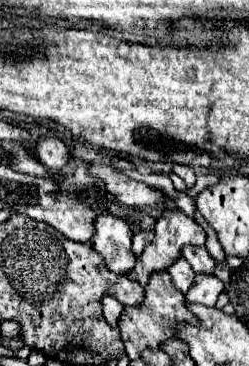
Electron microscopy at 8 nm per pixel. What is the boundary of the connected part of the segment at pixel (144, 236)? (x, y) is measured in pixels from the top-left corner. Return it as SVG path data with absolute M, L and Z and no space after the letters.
M141 231L133 237L133 253L135 255L141 255L143 253L143 247L153 241L153 231Z

